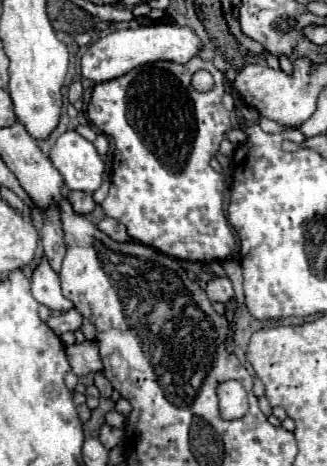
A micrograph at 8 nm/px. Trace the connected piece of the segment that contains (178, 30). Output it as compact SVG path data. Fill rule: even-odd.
M153 24L153 26L117 30L89 46L85 56L81 58L81 76L97 84L109 82L127 74L137 66L157 62L157 60L171 60L171 62L185 64L199 50L201 50L201 40L197 38L197 34L191 28L183 28L177 24Z

